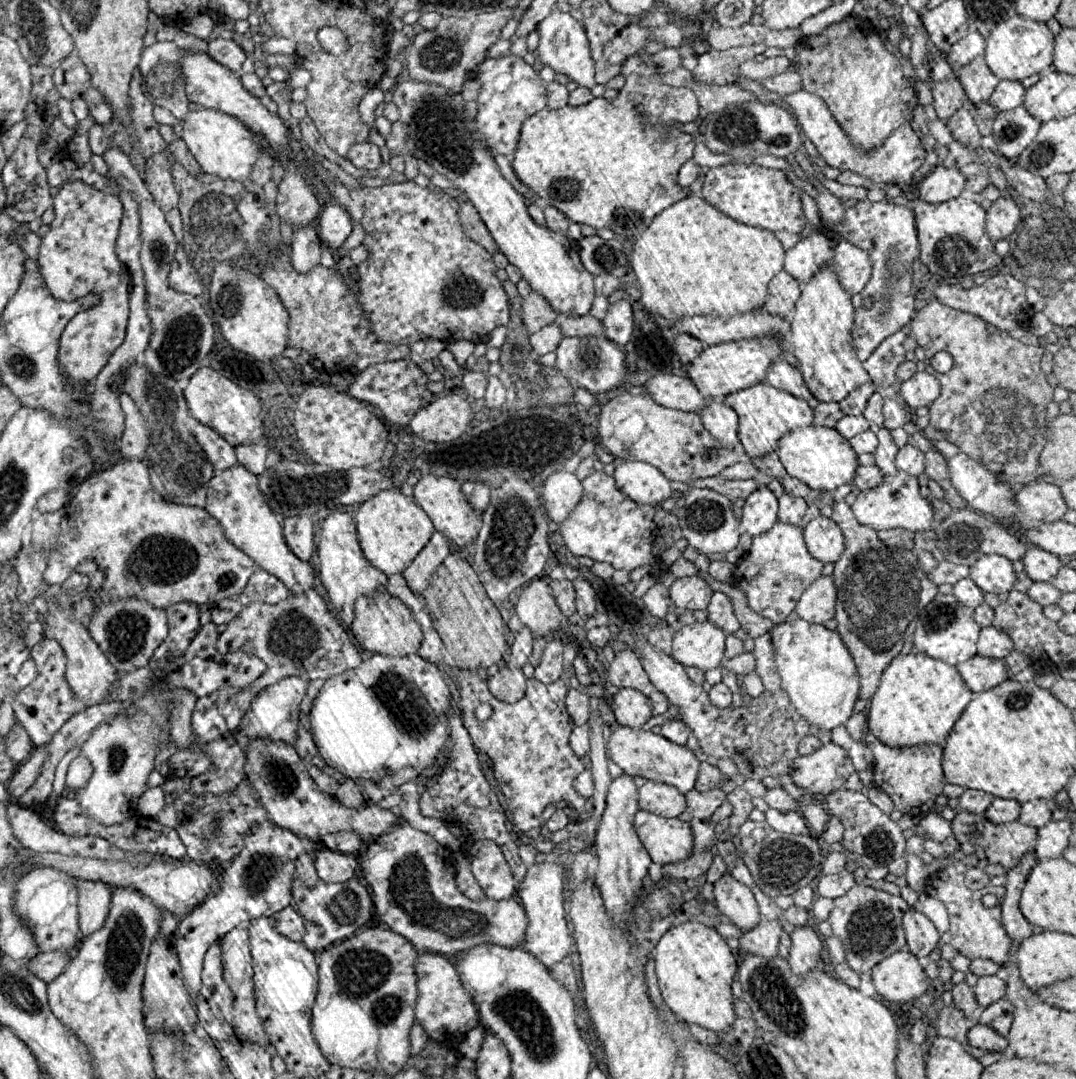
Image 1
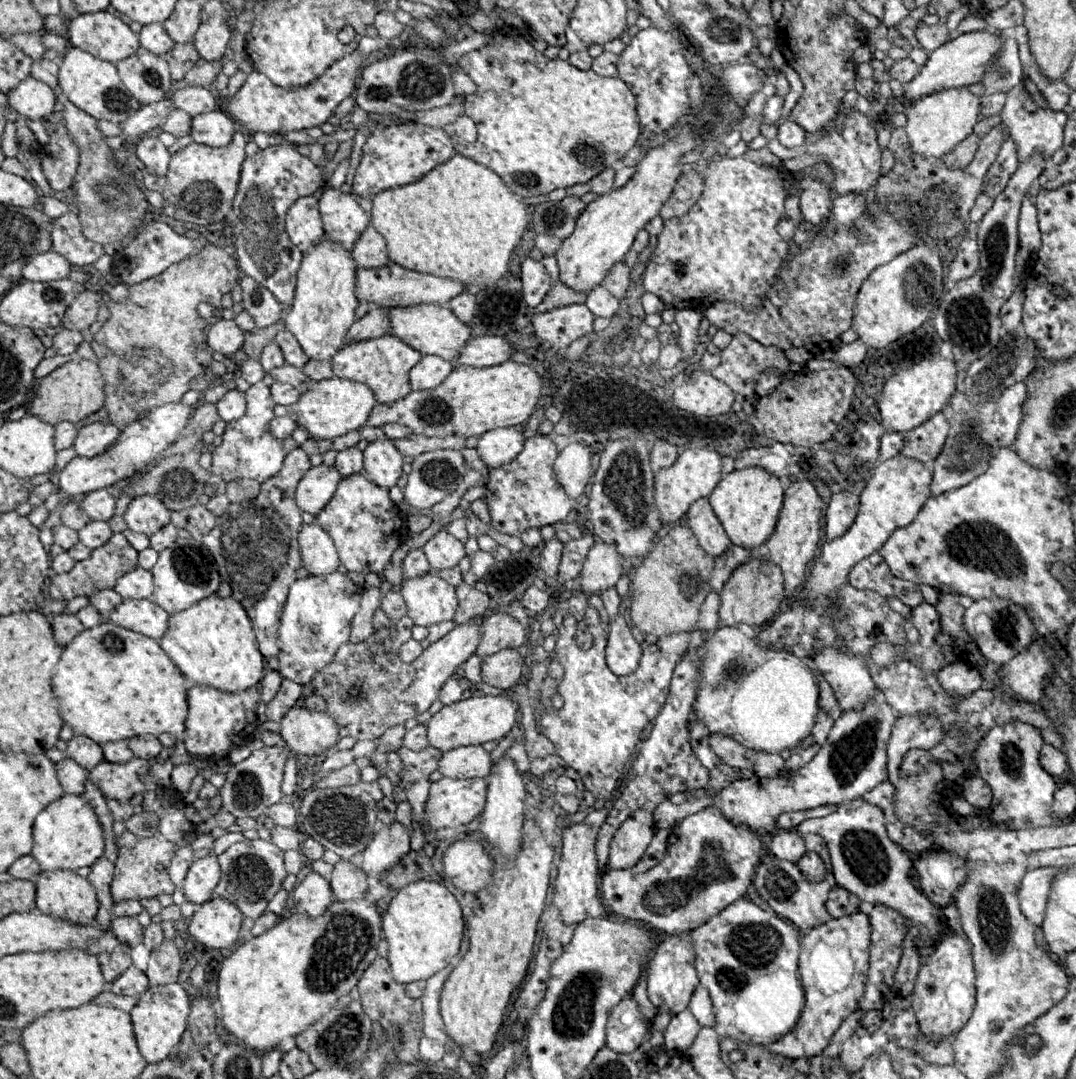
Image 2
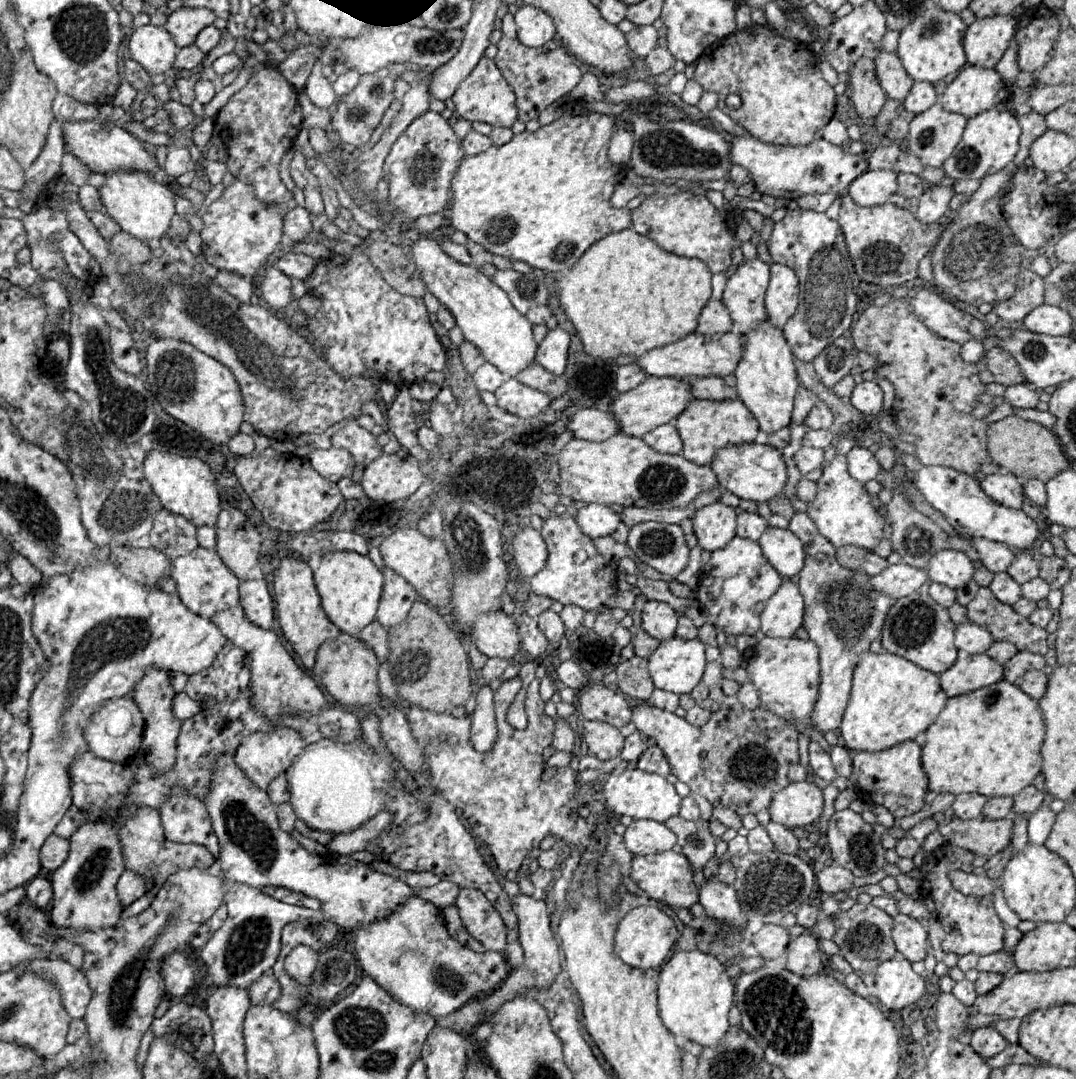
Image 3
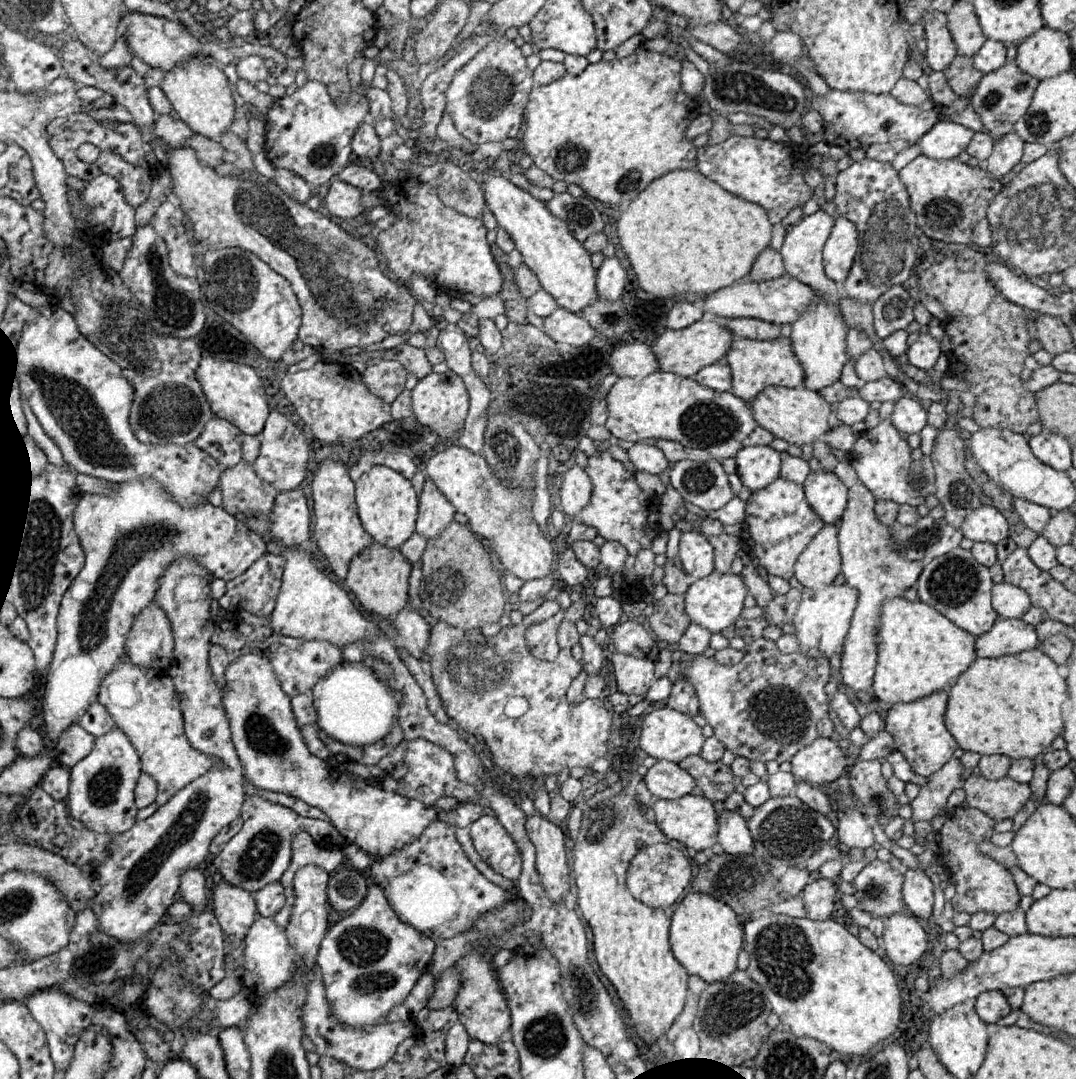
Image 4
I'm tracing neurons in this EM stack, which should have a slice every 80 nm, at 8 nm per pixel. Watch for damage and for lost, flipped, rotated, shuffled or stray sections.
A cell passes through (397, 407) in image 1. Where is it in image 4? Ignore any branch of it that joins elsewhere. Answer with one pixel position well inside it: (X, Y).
(414, 360)

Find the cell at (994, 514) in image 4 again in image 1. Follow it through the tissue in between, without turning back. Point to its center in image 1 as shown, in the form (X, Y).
(993, 574)

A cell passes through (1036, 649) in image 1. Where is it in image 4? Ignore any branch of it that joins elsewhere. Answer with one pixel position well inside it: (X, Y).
(1019, 570)

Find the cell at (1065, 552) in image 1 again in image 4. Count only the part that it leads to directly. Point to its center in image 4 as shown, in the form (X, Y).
(1005, 455)

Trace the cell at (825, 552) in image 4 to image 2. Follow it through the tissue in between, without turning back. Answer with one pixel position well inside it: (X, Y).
(318, 557)

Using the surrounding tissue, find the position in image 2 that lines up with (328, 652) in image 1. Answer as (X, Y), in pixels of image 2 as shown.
(804, 630)

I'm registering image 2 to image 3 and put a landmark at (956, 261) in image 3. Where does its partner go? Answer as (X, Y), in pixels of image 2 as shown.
(130, 202)

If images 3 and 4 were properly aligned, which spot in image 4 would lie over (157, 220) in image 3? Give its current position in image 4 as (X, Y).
(225, 125)

